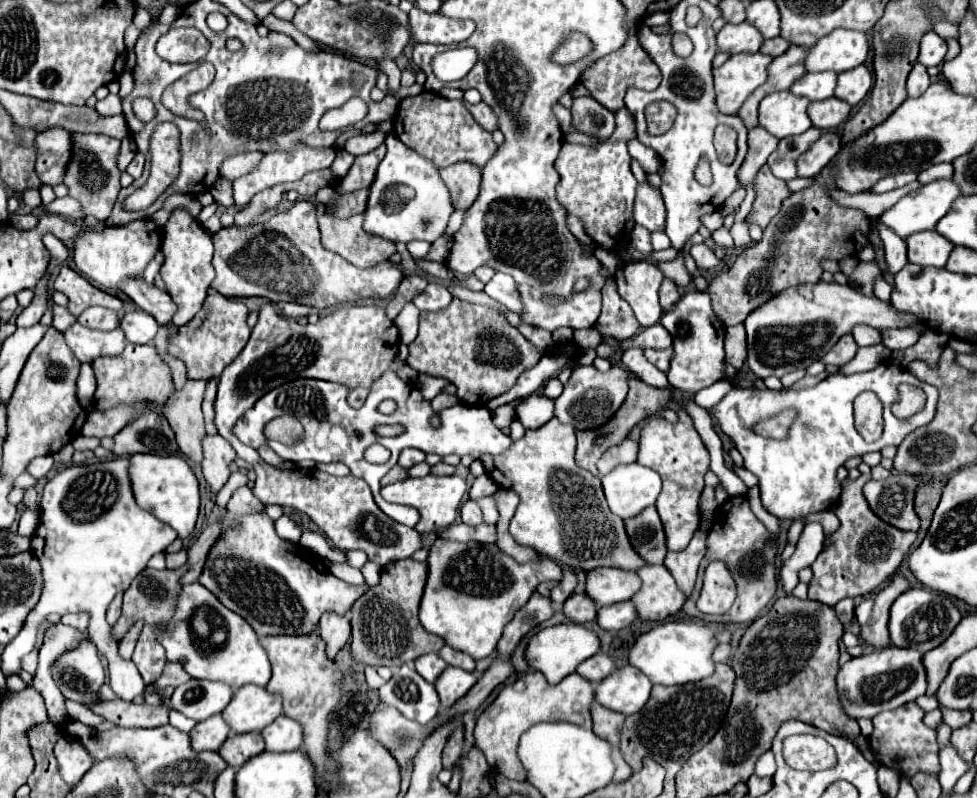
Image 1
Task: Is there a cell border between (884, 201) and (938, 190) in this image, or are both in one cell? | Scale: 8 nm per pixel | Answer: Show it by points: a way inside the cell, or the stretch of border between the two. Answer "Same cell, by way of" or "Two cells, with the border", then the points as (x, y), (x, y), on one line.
Two cells, with the border (878, 218), (906, 194), (922, 187), (922, 184)

